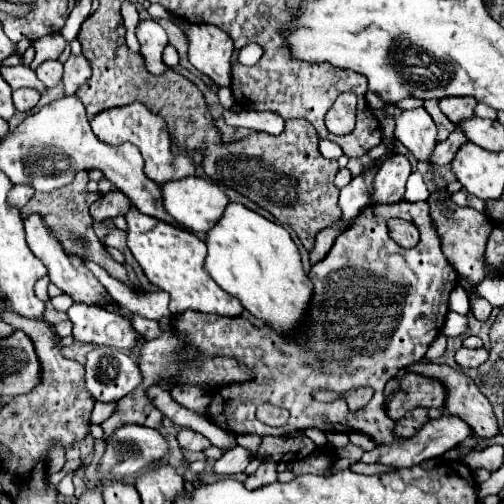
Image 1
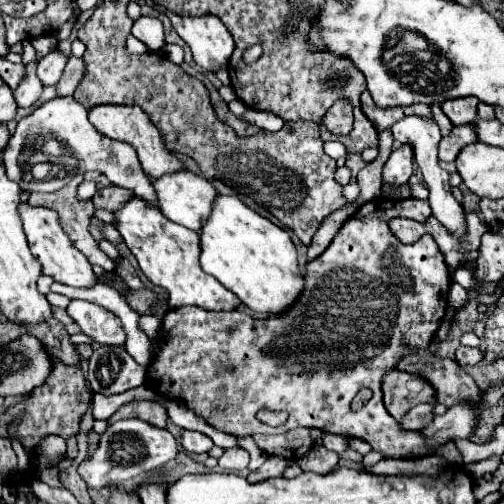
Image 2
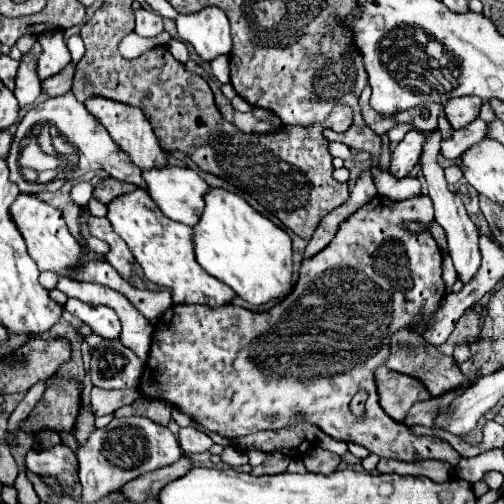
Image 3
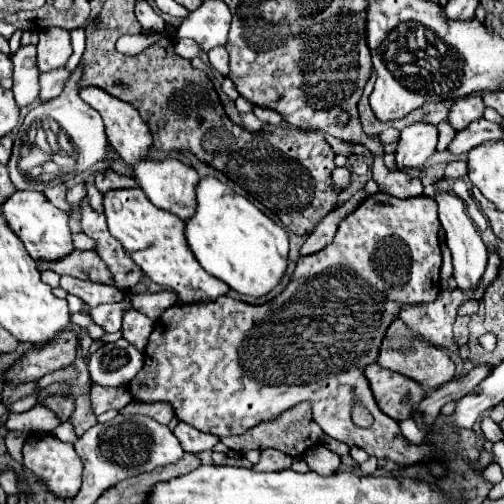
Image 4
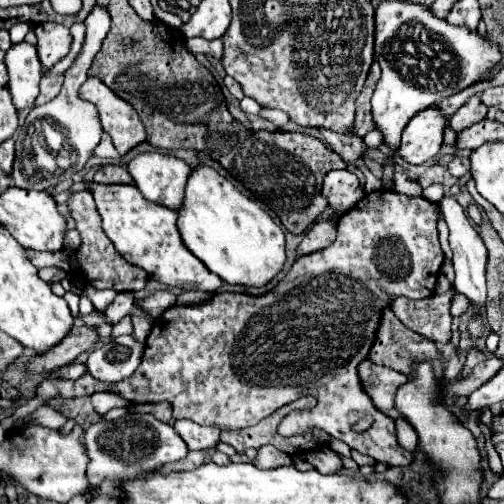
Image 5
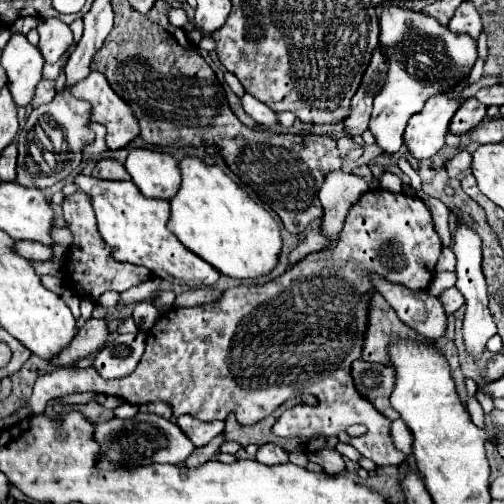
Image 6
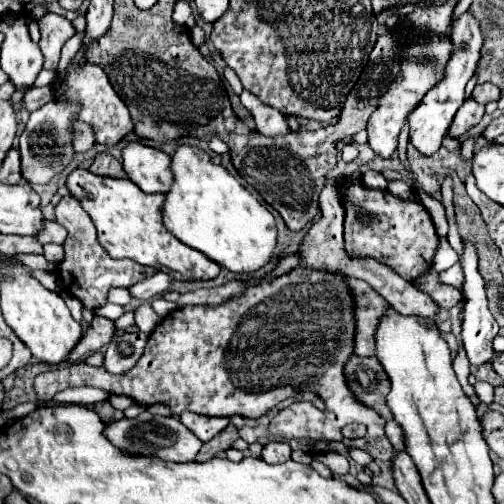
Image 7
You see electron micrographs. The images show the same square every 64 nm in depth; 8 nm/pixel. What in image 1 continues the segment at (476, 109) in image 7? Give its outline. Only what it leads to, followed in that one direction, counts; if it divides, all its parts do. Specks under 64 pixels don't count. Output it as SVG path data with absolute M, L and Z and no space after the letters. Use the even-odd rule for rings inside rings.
M464 96L464 98L444 98L440 100L440 110L454 122L460 124L462 120L468 120L474 116L474 106L478 102L472 100L472 96Z

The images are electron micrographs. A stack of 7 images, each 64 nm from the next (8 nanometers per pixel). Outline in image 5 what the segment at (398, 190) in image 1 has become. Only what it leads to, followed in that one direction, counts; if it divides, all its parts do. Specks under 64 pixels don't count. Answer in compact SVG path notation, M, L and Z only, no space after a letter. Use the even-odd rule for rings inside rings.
M438 106L418 112L402 132L402 144L398 148L400 156L410 164L424 164L434 158L442 148L446 124L448 116L444 116Z

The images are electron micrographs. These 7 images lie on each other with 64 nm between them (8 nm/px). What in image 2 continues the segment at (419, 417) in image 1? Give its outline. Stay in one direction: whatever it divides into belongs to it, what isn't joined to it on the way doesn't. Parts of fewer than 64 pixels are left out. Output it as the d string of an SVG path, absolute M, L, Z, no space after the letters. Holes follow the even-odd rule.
M418 404L402 418L400 426L406 430L422 430L424 426L428 426L432 422L432 418L434 418L432 406L430 404Z

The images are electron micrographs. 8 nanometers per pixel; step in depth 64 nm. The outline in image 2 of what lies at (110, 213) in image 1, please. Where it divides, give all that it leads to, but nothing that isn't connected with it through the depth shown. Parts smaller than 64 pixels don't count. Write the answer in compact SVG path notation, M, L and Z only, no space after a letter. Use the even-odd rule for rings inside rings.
M106 186L106 188L100 188L94 196L92 196L92 202L96 208L104 208L104 210L110 210L114 212L120 204L124 204L126 200L132 198L132 192L128 192L126 188L120 188L120 186Z

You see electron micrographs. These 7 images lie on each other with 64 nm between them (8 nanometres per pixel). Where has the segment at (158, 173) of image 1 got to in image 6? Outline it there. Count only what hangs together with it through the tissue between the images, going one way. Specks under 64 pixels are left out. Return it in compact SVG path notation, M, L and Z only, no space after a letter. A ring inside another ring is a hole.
M92 70L84 80L72 86L72 96L92 104L92 122L106 128L106 146L116 150L140 134L130 106L110 88L102 72Z

